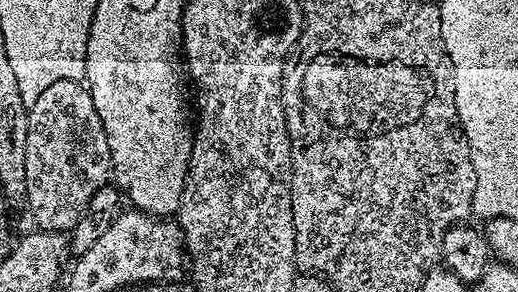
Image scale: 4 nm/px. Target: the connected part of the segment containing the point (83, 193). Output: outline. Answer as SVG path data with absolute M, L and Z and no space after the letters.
M57 82L52 84L52 88L46 88L40 100L29 107L28 113L28 148L24 152L24 164L26 165L26 200L25 205L30 206L30 214L34 217L34 222L39 231L42 232L70 232L73 231L76 223L86 217L91 209L94 197L98 194L98 189L112 178L112 167L110 165L110 149L108 148L108 136L104 132L104 124L100 124L100 112L96 112L96 104L92 104L92 96L89 89L82 82Z

